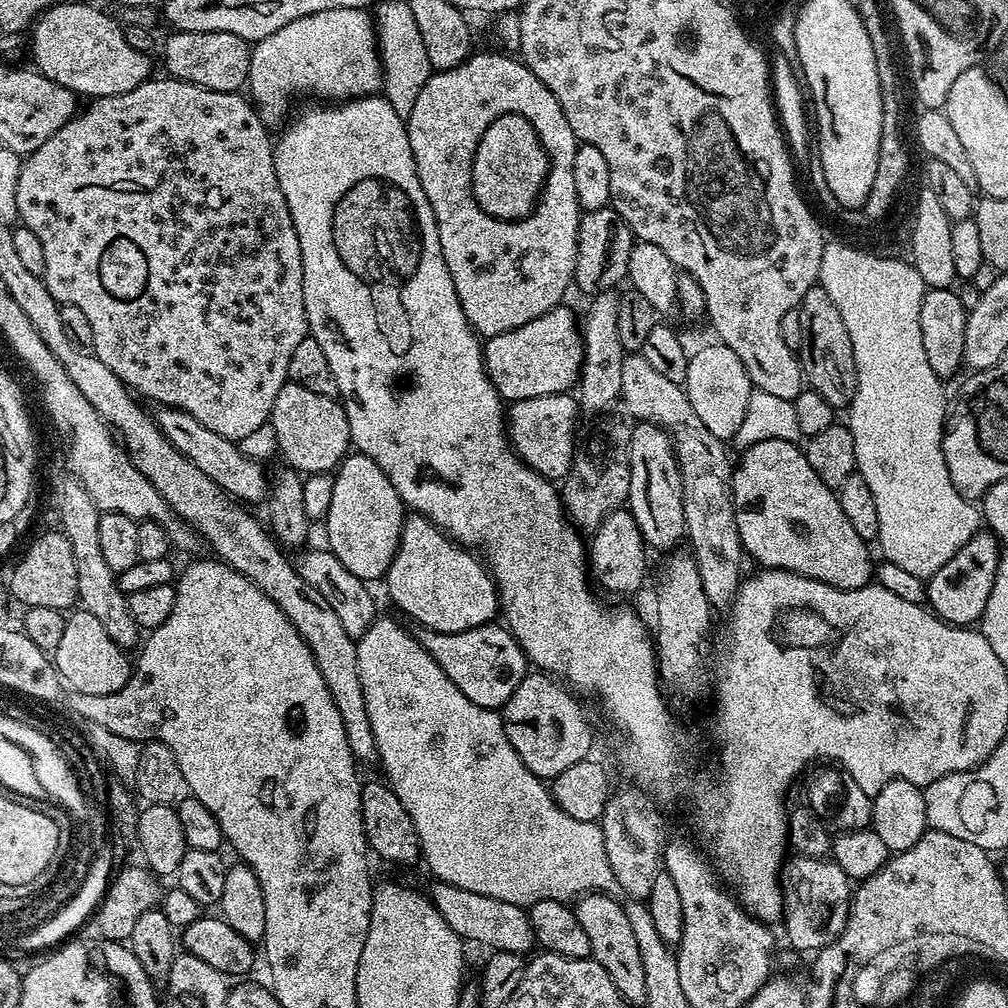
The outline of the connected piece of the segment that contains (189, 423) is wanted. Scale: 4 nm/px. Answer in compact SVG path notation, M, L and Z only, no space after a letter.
M161 407L159 411L160 413L155 413L154 419L164 437L178 451L186 454L198 466L198 470L202 470L202 474L206 474L206 478L213 480L229 497L248 506L253 506L252 504L258 503L259 500L261 503L267 497L270 476L267 471L264 473L265 465L261 461L251 460L244 453L243 447L238 446L237 441L222 438L222 434L214 434L214 430L206 430L206 426L198 422L198 418L177 408Z

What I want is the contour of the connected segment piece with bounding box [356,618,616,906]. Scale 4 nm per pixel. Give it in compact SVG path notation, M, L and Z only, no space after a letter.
M373 619L370 630L356 641L358 650L358 674L362 678L362 694L366 698L366 714L370 714L370 730L374 730L374 742L378 742L380 755L379 767L384 767L383 779L388 787L398 794L398 802L406 806L406 814L410 814L410 822L414 822L414 830L420 839L420 855L423 863L428 863L435 879L442 884L458 886L462 890L470 890L474 894L486 894L486 898L502 898L502 902L530 906L539 900L571 901L581 894L589 892L611 893L616 888L614 870L610 870L610 858L606 856L606 842L602 838L602 830L597 821L578 822L578 818L570 818L566 810L556 804L549 785L535 776L518 758L514 746L510 746L510 738L506 738L504 718L499 711L482 706L474 706L446 674L442 674L442 666L430 658L428 651L416 641L411 631L407 632L396 620Z

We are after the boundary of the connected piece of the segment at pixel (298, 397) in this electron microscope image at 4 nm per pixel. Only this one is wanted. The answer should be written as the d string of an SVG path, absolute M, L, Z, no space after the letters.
M292 381L284 383L281 390L278 390L270 423L275 431L277 449L281 457L285 458L283 461L303 475L333 471L351 447L349 419L346 418L343 405L335 397L315 394L314 390Z

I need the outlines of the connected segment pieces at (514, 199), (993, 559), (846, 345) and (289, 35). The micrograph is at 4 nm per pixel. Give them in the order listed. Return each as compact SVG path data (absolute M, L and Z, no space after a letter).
M502 115L487 127L475 151L472 193L478 204L492 217L519 219L531 209L531 199L544 188L547 173L546 152L530 122L522 115Z
M977 530L938 570L926 580L926 604L935 612L945 624L957 626L972 626L979 621L980 616L986 610L986 598L990 598L990 590L994 590L994 578L998 574L1002 544L1000 540L988 530Z
M819 286L812 288L804 296L798 309L802 326L803 344L798 349L800 362L806 377L806 384L811 391L822 394L834 410L848 408L856 396L858 374L856 373L856 355L846 322L838 314L838 306L830 302L830 294Z
M334 8L298 18L298 22L290 22L290 26L274 30L270 38L255 41L251 50L246 88L247 91L252 91L251 103L260 116L260 121L269 130L279 129L289 119L288 107L295 96L304 96L309 92L312 96L321 96L324 99L321 101L324 102L356 100L359 96L377 95L384 82L384 66L380 62L376 25L373 17L363 8Z

